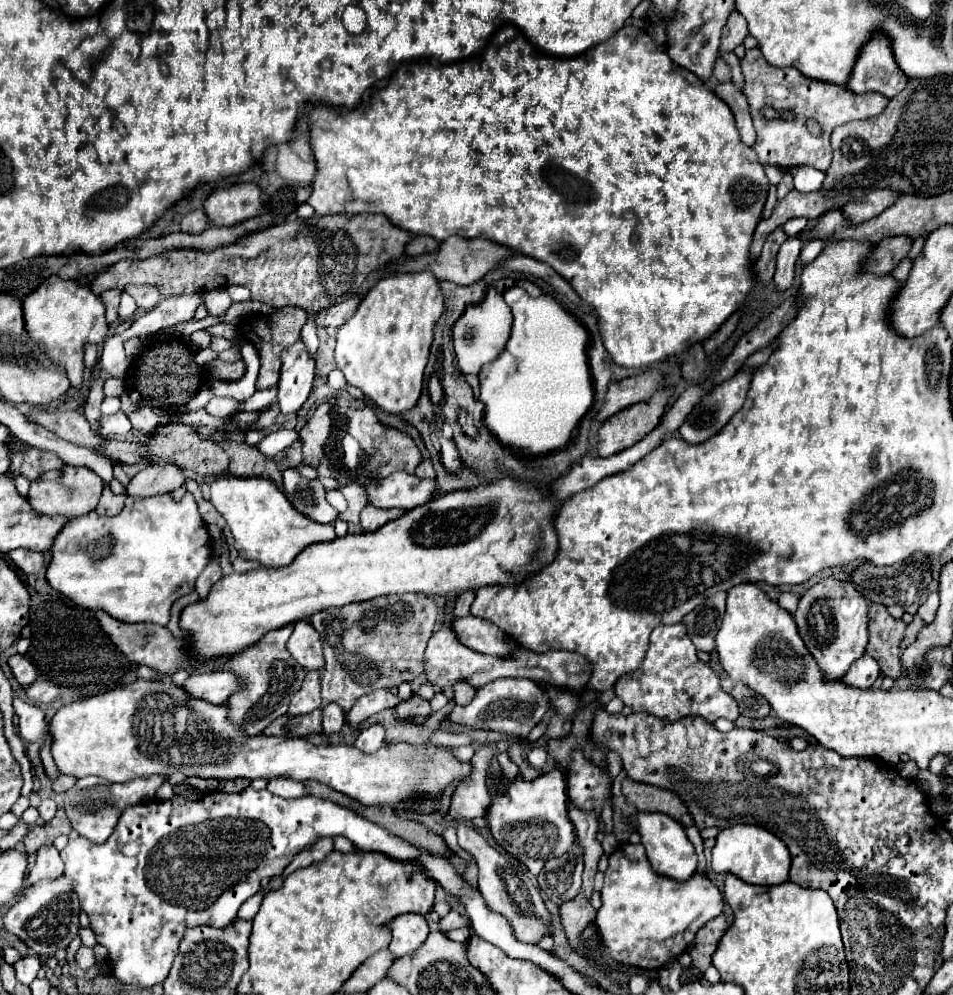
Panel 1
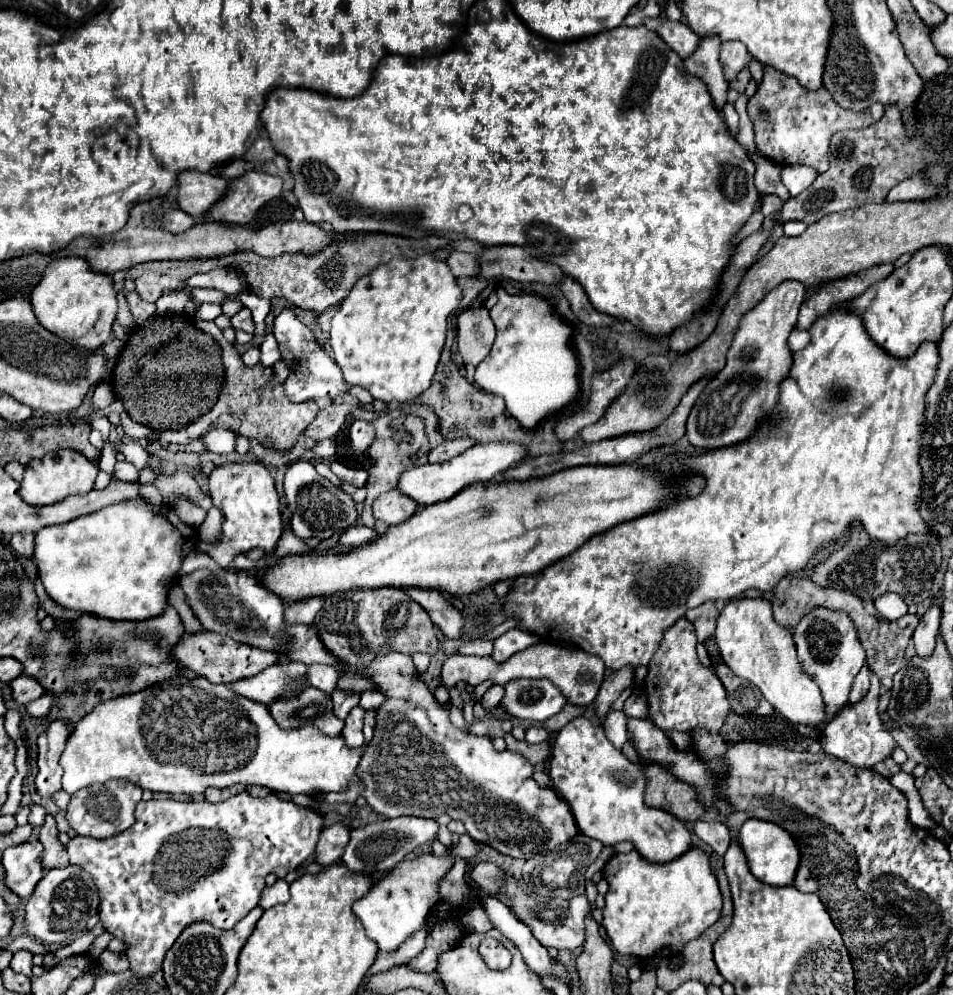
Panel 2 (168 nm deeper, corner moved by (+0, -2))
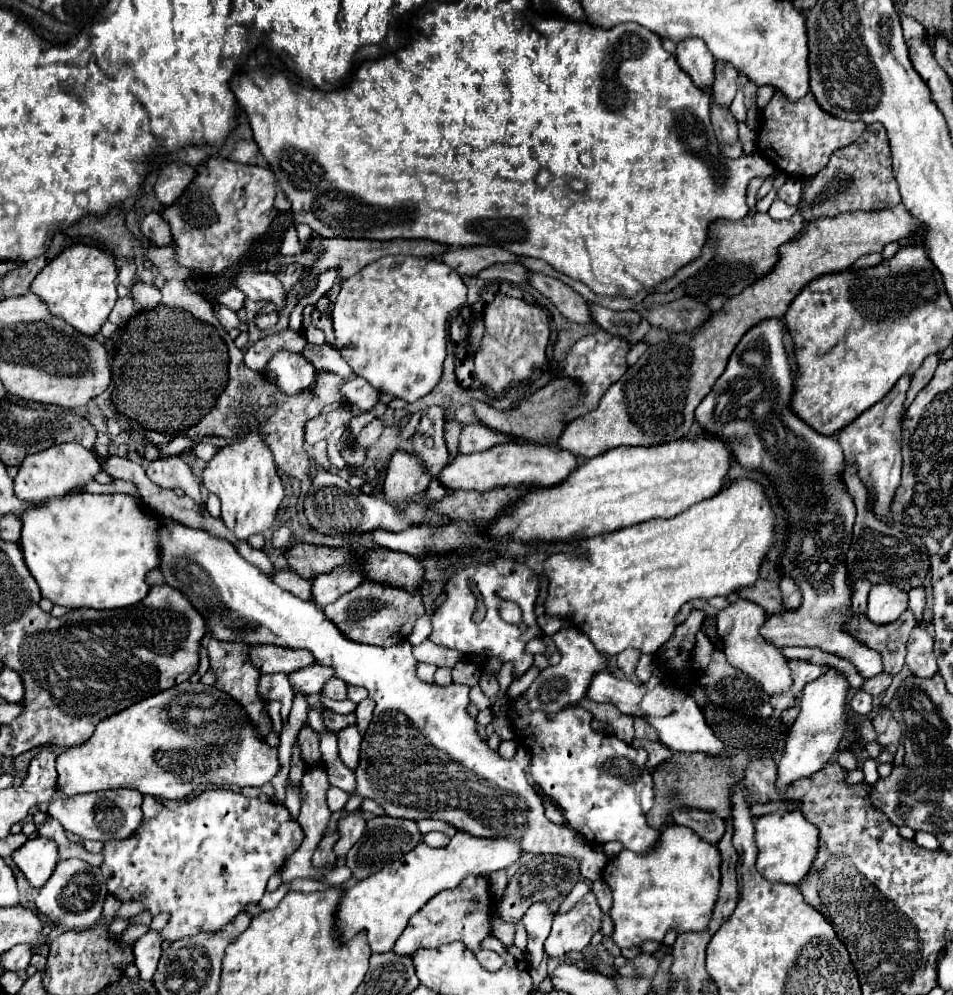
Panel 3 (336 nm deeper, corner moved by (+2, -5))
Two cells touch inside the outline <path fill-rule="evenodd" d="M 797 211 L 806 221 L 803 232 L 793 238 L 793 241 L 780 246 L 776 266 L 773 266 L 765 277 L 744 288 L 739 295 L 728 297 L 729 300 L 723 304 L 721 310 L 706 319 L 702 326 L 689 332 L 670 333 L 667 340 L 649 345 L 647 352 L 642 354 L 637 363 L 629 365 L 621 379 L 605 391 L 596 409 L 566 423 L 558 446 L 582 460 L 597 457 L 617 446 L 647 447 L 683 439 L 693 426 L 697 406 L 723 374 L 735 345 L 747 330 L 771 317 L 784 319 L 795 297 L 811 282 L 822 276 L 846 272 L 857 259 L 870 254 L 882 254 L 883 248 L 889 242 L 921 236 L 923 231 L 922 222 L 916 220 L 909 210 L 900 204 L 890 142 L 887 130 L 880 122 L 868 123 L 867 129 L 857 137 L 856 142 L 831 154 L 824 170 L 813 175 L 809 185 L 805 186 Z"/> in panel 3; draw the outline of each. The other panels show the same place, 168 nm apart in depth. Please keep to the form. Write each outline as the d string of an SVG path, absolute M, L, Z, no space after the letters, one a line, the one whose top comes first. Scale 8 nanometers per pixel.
M868 123L867 129L857 137L856 142L835 150L824 170L813 175L809 185L805 186L797 211L802 214L806 223L818 218L837 216L841 213L852 213L858 210L871 211L893 208L900 203L900 194L892 167L892 155L887 130L882 123Z
M900 204L888 209L841 213L837 216L818 218L816 221L806 223L803 232L793 238L793 241L785 242L780 246L779 257L776 266L759 278L754 284L747 286L739 295L728 297L721 310L715 312L706 319L702 326L695 330L681 333L670 333L667 340L655 345L649 345L647 352L637 360L637 363L629 365L625 374L618 382L605 391L605 395L588 414L573 419L566 423L565 430L558 440L558 446L568 450L579 460L593 458L605 453L606 450L617 446L653 446L664 445L667 442L681 440L689 433L694 423L694 413L701 400L711 392L715 381L723 374L727 367L731 353L739 340L758 322L771 317L784 319L787 309L811 282L828 276L840 274L850 269L857 259L870 254L882 254L883 248L889 242L899 242L903 239L921 236L922 222L916 220L909 210Z

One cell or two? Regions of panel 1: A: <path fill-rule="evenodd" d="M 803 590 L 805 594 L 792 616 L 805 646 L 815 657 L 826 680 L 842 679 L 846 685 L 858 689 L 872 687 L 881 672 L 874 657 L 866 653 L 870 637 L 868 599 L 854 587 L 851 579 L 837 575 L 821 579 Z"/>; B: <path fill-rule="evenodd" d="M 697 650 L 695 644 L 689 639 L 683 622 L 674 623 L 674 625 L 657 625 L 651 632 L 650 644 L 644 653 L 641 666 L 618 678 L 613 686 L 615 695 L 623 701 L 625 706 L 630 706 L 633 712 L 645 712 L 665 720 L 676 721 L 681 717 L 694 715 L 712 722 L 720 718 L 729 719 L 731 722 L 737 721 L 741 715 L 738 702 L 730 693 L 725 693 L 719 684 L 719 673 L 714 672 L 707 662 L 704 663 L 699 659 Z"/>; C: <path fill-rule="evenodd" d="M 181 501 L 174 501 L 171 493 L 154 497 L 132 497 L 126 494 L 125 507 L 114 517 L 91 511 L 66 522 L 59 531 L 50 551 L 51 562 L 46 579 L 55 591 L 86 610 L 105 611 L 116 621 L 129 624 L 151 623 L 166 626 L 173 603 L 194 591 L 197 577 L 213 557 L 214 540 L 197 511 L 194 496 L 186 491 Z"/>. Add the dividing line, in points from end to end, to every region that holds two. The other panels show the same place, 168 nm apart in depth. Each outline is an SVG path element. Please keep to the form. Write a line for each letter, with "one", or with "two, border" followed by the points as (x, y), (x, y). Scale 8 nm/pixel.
A: two, border (865, 652), (848, 667), (842, 678)
B: one
C: one

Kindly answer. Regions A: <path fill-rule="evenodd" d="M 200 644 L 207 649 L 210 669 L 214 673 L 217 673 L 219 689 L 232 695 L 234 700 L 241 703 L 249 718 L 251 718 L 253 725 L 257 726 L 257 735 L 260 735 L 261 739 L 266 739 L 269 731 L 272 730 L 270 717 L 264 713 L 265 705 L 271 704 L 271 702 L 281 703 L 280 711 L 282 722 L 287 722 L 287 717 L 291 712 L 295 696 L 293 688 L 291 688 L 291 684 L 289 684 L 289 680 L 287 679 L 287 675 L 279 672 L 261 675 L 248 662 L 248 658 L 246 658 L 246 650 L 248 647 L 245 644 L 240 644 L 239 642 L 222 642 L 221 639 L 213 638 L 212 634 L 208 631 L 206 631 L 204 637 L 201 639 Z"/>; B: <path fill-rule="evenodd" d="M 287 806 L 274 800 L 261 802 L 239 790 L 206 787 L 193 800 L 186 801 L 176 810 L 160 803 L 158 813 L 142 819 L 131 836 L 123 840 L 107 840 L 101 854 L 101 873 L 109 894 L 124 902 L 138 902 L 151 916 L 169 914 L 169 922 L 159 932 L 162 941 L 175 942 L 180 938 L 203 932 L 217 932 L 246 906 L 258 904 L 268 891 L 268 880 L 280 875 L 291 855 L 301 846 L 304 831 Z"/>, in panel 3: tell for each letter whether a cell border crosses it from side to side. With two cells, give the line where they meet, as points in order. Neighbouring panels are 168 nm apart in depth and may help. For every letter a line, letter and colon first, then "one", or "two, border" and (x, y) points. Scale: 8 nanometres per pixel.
A: two, border (261, 675), (257, 680), (256, 694), (264, 705)
B: one

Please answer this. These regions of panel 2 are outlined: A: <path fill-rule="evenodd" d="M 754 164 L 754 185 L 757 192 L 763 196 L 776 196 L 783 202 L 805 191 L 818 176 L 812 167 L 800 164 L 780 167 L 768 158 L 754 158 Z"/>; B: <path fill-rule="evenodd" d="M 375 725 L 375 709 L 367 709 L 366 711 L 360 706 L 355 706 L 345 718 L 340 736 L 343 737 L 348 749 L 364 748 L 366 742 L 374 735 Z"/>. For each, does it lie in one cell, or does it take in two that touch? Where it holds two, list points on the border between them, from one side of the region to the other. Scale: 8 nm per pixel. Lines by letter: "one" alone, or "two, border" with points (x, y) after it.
A: two, border (781, 167), (779, 169), (779, 180), (791, 196)
B: two, border (365, 710), (361, 730), (365, 742)

